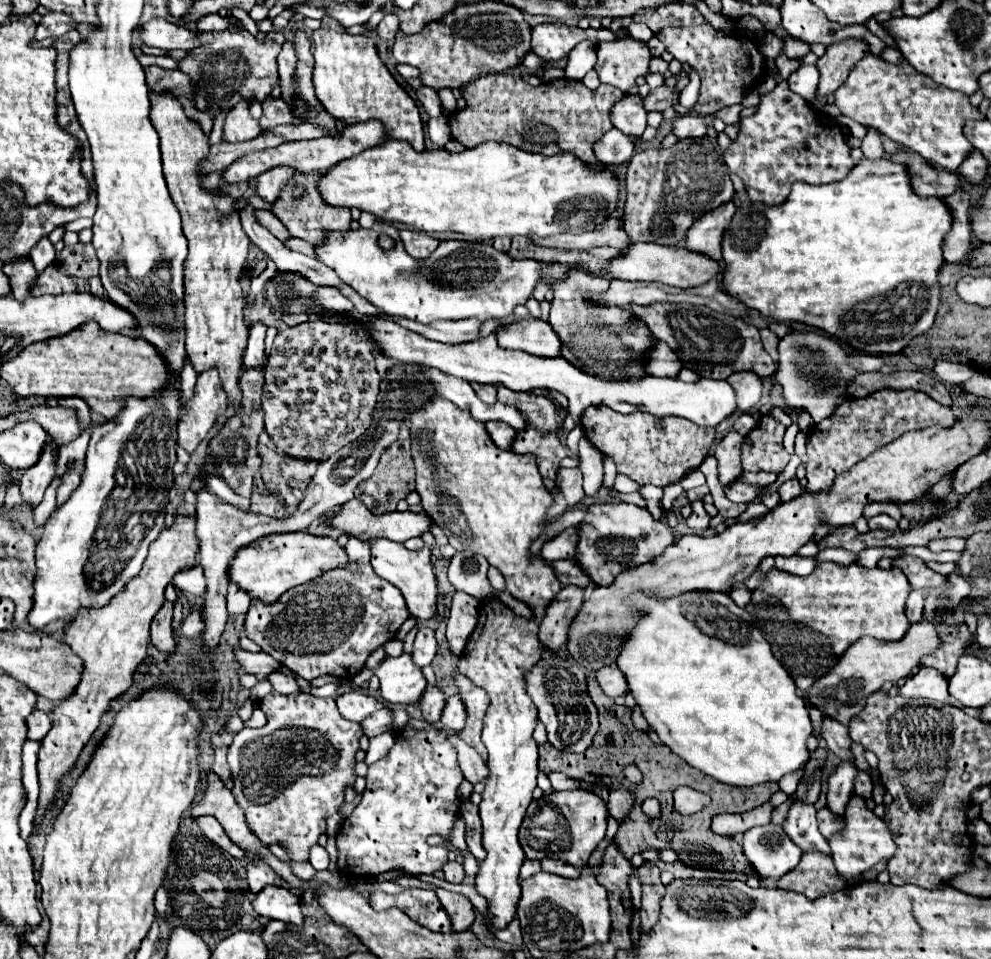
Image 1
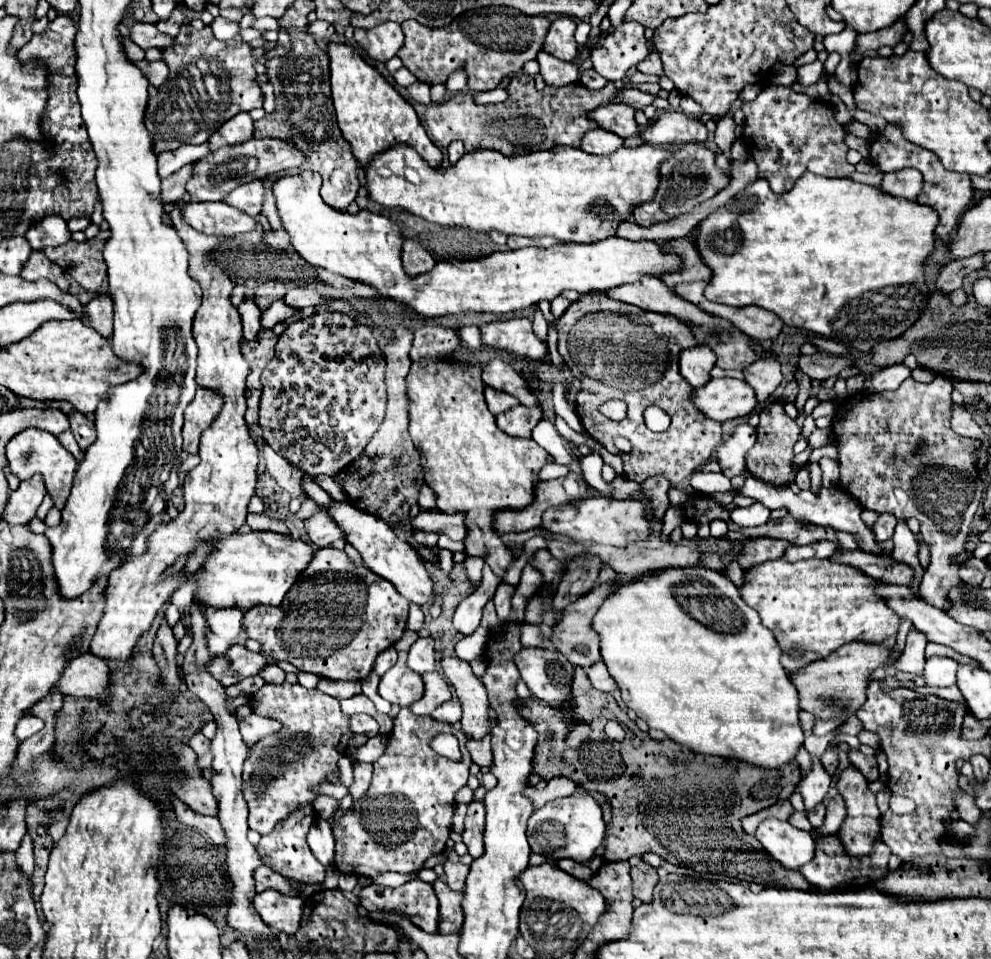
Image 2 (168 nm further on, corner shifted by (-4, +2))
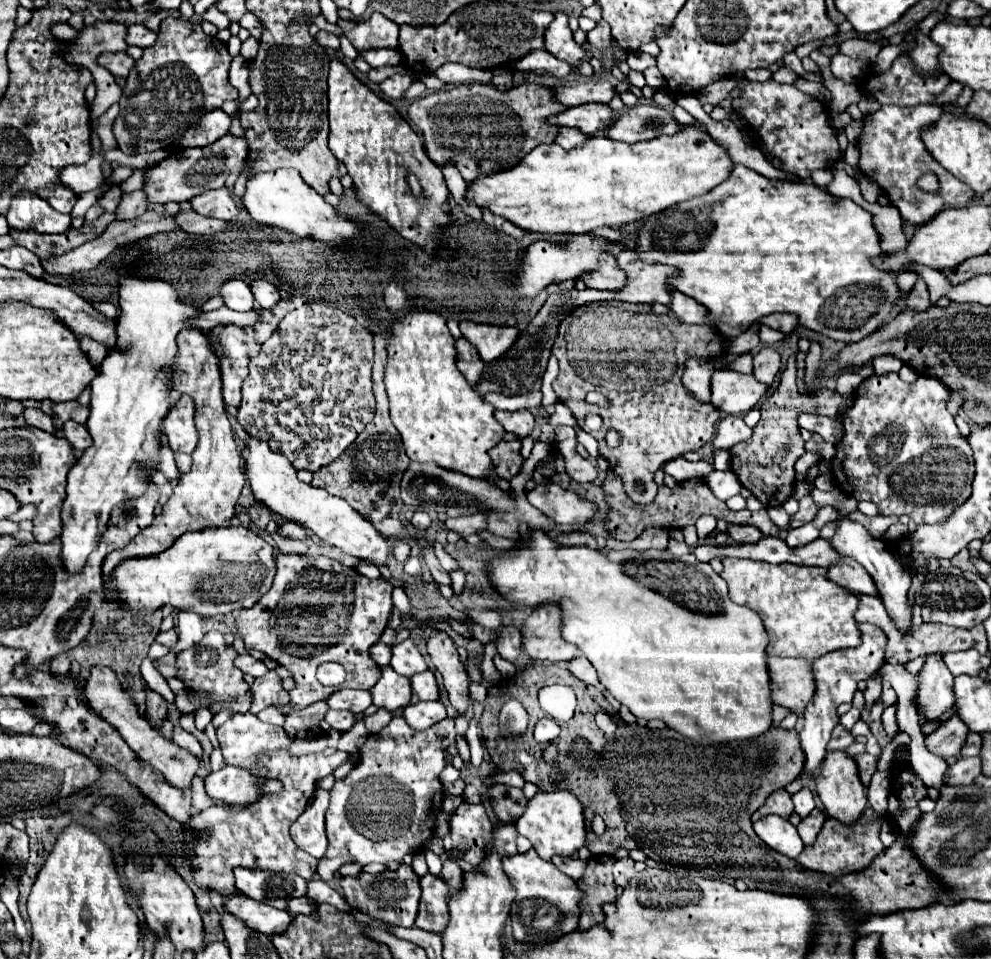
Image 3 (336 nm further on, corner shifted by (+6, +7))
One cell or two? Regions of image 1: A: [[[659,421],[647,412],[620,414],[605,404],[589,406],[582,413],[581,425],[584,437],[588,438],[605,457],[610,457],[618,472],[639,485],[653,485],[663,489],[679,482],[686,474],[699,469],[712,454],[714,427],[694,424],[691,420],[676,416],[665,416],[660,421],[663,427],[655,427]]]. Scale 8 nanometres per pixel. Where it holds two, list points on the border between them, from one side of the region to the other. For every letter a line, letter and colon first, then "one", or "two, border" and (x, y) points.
A: one

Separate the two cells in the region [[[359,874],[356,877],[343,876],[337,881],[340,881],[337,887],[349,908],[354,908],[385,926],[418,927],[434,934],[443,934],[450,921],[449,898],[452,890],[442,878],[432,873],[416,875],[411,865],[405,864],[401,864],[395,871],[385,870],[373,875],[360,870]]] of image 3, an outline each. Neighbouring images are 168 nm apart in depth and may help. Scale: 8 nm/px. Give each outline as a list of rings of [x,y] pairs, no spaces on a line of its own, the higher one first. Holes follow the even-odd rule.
[[[401,864],[395,871],[382,871],[382,873],[367,873],[360,870],[360,875],[356,877],[340,877],[338,889],[348,902],[349,908],[354,908],[366,914],[372,919],[376,919],[385,924],[385,926],[415,927],[415,920],[419,909],[421,897],[421,887],[419,884],[419,875],[413,871],[411,865]]]
[[[432,873],[419,876],[419,884],[421,897],[415,927],[442,935],[450,921],[449,898],[452,890],[442,878]]]

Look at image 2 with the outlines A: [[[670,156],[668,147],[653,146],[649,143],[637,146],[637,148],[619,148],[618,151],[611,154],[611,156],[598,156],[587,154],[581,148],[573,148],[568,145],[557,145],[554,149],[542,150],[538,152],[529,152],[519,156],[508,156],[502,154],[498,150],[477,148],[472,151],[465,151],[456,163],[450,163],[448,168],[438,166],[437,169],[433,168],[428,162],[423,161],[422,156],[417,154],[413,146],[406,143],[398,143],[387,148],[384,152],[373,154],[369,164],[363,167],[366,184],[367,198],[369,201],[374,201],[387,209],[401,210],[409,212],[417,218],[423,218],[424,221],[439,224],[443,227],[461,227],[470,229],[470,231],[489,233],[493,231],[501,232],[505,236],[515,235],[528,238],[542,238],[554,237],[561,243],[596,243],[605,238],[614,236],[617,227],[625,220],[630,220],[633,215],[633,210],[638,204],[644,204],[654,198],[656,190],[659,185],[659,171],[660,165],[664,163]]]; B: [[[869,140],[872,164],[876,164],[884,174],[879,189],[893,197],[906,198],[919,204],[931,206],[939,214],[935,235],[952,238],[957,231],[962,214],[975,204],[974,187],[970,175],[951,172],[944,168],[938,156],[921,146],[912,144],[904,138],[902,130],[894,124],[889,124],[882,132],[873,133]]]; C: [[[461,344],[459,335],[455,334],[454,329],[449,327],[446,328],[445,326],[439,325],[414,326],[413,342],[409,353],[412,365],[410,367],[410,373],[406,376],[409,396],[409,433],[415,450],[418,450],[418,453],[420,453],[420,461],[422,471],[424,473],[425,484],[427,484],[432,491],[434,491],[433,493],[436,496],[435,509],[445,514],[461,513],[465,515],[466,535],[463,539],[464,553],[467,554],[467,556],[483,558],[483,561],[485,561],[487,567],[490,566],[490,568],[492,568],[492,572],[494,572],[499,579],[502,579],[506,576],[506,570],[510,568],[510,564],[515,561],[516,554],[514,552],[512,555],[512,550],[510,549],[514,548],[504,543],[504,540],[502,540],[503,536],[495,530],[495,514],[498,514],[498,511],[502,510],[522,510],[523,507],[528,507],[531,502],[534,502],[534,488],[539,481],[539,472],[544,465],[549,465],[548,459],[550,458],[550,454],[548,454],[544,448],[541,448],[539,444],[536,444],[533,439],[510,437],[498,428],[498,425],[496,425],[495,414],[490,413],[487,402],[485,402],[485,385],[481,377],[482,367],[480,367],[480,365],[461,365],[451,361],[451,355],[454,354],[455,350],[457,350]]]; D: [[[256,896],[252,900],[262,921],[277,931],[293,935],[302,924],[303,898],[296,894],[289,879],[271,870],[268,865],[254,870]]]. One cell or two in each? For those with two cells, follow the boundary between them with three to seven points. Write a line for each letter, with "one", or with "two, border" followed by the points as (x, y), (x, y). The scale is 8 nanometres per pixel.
A: one
B: two, border (885, 173), (900, 168), (916, 169), (922, 177), (922, 188), (916, 200)
C: one
D: two, border (257, 893), (273, 888), (285, 894), (295, 894)

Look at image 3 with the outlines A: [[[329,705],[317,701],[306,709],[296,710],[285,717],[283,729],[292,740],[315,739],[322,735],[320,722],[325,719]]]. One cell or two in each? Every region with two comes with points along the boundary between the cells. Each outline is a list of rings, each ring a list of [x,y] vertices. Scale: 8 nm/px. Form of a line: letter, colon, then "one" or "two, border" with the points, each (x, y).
A: one

